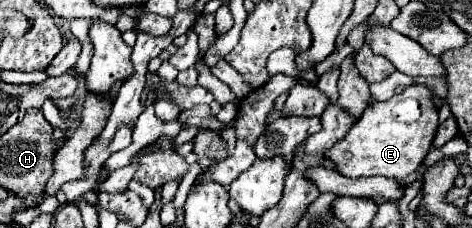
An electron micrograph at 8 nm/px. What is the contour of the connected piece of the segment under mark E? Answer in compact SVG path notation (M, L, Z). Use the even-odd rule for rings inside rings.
M411 84L391 100L371 102L353 128L329 148L325 156L335 162L337 172L347 178L387 176L401 180L413 174L423 164L439 128L439 114L433 96L433 90L425 84Z

